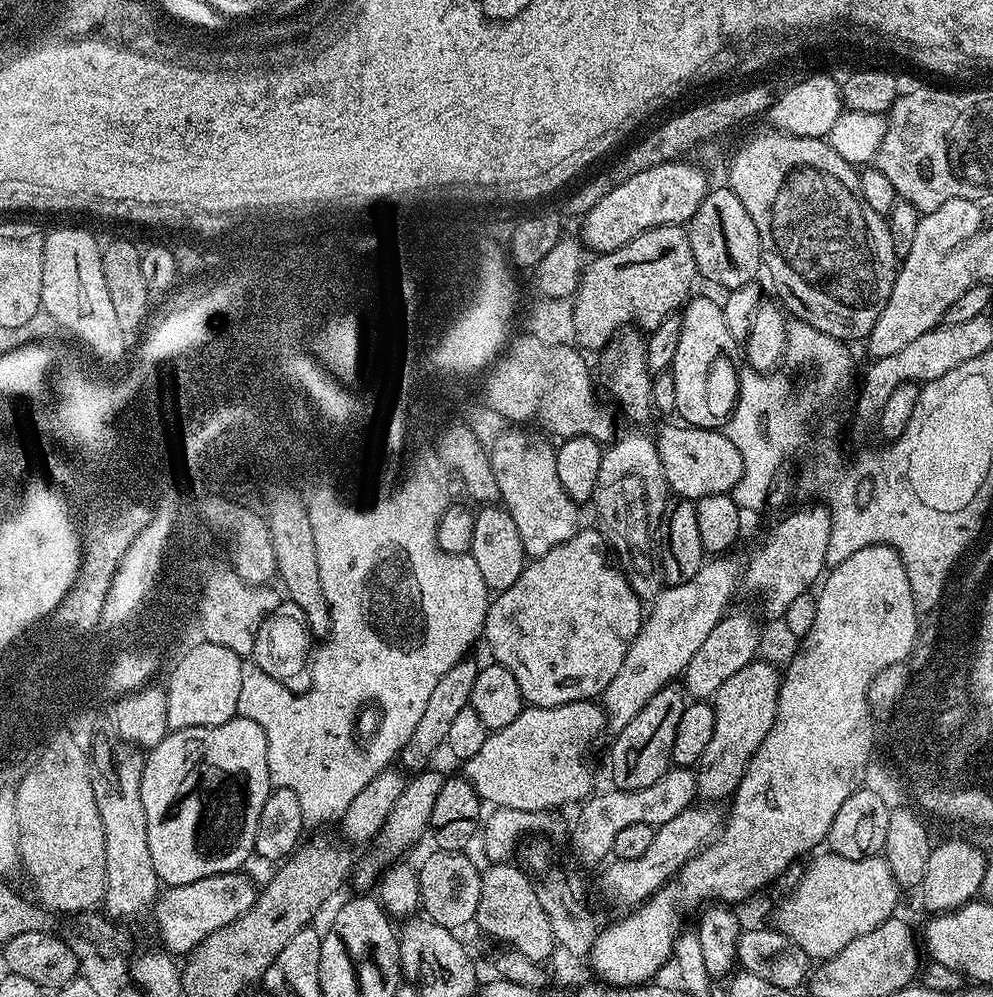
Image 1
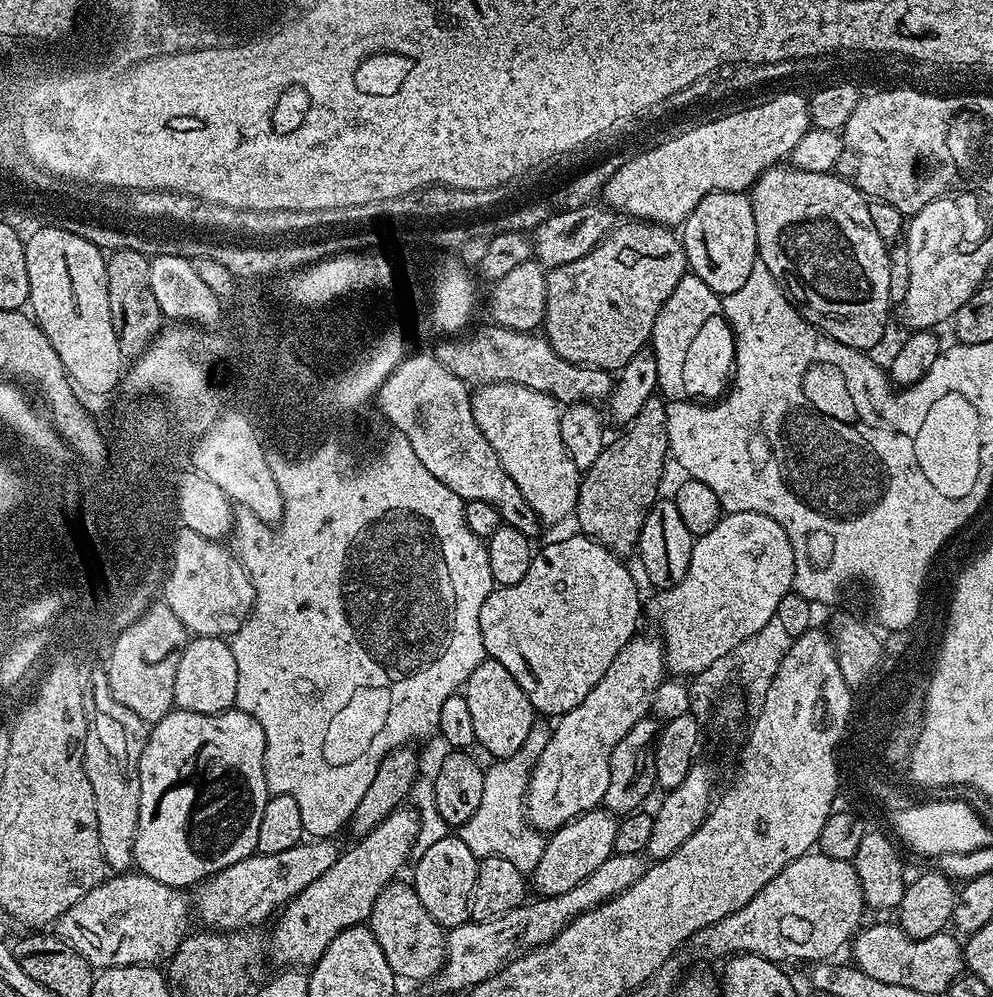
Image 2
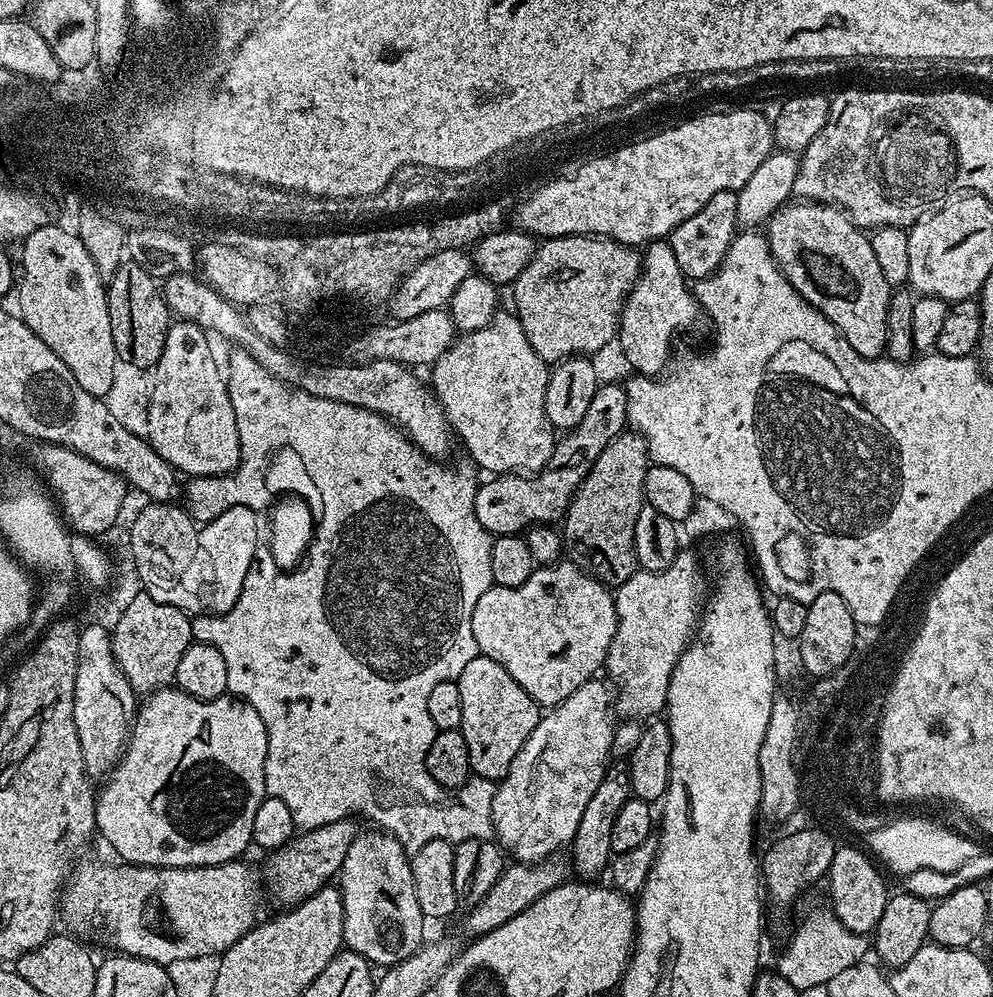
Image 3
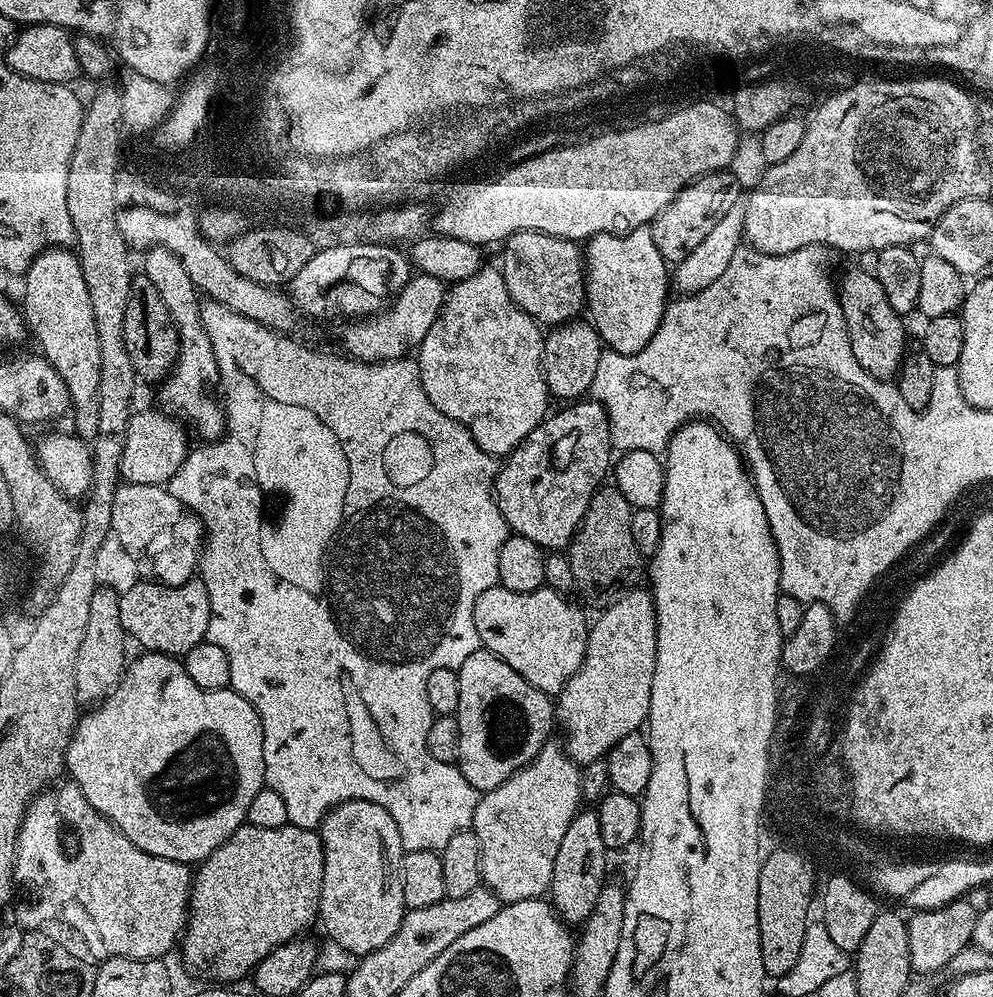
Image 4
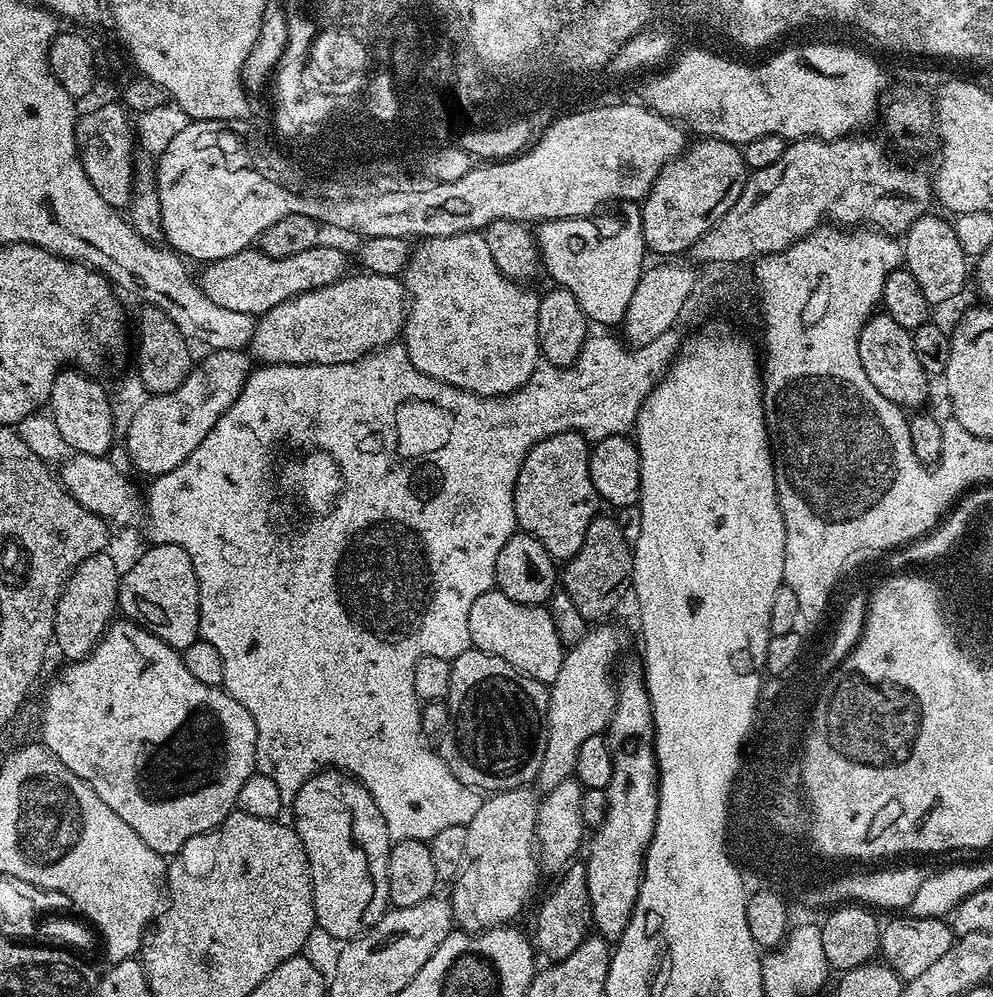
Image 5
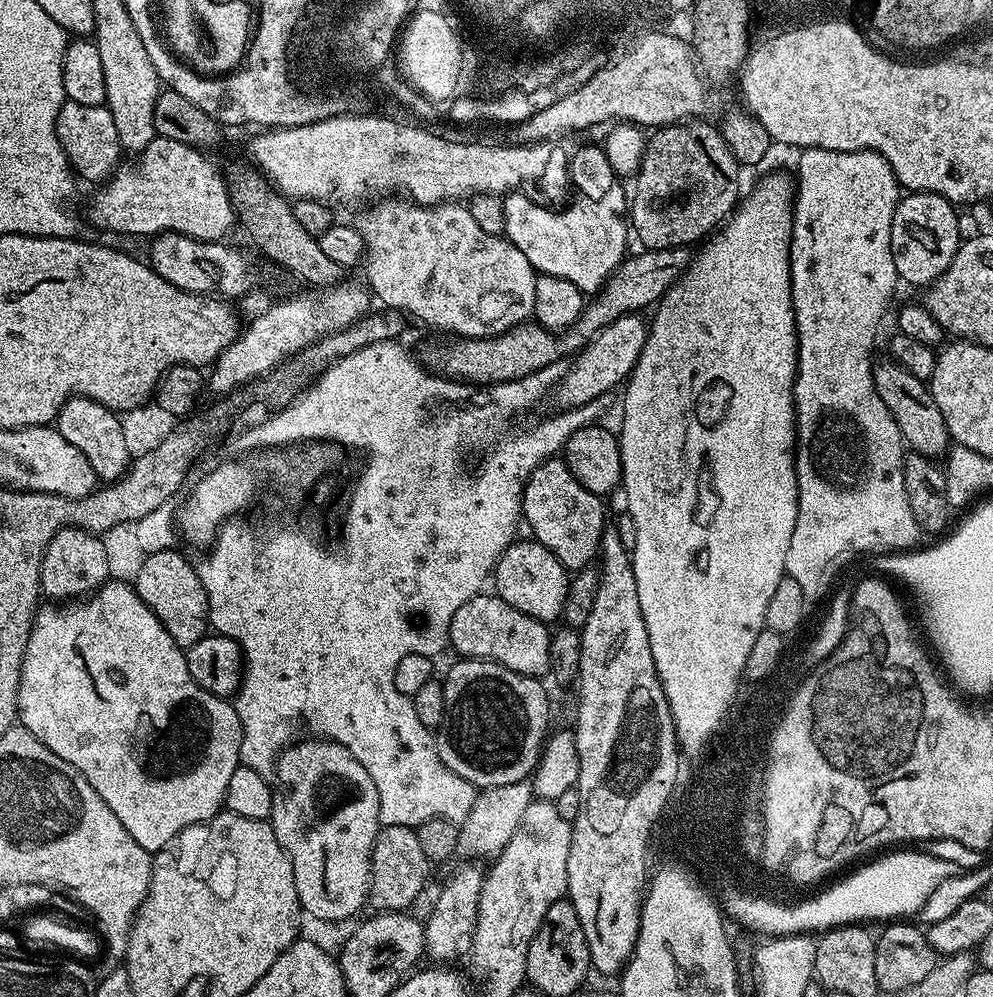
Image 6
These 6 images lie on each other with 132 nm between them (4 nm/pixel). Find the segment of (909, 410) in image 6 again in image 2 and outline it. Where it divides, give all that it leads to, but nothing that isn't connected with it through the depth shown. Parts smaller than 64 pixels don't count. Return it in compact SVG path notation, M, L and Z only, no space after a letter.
M784 166L767 168L750 189L754 222L756 223L756 251L759 263L764 264L766 270L770 270L770 274L788 293L789 301L795 304L805 320L808 320L830 338L834 338L846 346L872 350L868 348L874 347L884 336L884 327L888 324L888 308L893 307L893 302L890 298L890 258L888 257L890 248L886 241L880 237L878 230L874 230L874 222L870 222L869 201L864 193L859 192L850 181L843 180L832 172L806 172L793 167L785 168Z

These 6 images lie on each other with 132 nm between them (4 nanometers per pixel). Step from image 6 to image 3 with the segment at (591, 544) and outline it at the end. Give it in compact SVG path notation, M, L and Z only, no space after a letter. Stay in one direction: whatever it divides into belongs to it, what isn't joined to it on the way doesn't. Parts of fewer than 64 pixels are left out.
M601 383L590 402L590 410L586 410L586 418L557 439L550 462L544 468L535 474L496 474L488 478L485 484L483 481L476 489L474 514L478 514L478 522L482 522L488 535L493 538L515 536L535 524L555 525L563 521L568 503L579 490L590 466L598 462L598 454L610 446L615 436L625 431L627 401L619 383Z

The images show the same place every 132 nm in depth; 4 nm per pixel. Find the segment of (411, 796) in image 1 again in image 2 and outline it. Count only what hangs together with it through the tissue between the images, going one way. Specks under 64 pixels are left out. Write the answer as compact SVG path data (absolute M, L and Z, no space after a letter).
M401 806L384 818L370 834L359 837L352 848L346 848L325 874L281 909L281 916L270 936L273 962L286 968L314 966L342 930L365 923L378 894L397 877L395 875L406 858L411 857L419 829L419 813L411 807Z

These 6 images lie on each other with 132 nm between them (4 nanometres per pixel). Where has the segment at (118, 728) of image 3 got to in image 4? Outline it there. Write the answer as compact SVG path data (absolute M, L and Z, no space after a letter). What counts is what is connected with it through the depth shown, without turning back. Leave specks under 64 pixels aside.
M97 587L96 593L90 598L90 618L86 621L86 632L76 655L76 698L81 705L92 706L104 699L120 683L126 671L124 660L124 640L126 633L120 617L120 597L108 587Z

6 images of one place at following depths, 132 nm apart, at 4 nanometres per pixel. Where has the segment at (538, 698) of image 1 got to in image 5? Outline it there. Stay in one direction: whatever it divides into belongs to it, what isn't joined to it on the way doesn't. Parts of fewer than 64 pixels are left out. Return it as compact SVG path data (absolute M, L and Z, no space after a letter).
M498 590L482 594L470 606L470 638L472 647L510 662L514 670L542 685L551 686L562 670L566 647L558 638L549 609L539 604L514 602Z

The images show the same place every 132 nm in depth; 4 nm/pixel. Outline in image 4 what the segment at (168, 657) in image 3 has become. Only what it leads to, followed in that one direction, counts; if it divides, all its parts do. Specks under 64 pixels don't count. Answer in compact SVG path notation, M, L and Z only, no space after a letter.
M199 578L187 580L182 586L166 586L141 579L125 592L119 593L120 617L125 633L150 652L165 652L168 656L183 658L194 646L205 643L210 626L210 594L206 594L204 581Z

